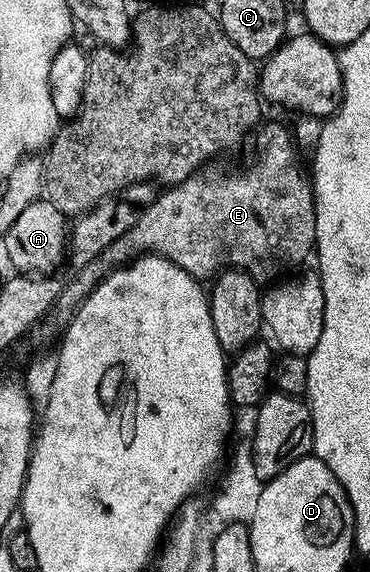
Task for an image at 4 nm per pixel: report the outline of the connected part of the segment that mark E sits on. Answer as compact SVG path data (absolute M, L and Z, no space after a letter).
M264 121L254 131L255 155L248 166L235 170L232 174L222 174L219 170L203 168L190 174L184 182L175 186L167 186L164 194L156 193L151 201L144 205L139 213L137 224L125 232L105 252L101 252L84 266L74 271L75 276L63 285L63 290L57 296L51 307L49 320L44 320L35 327L34 337L47 342L50 338L58 339L61 328L66 328L73 320L81 304L97 288L102 278L106 278L112 270L145 254L159 254L167 258L177 268L189 272L196 280L211 280L228 268L242 270L254 282L271 284L282 279L294 266L299 266L308 257L312 257L315 249L315 196L312 183L303 175L299 167L299 154L295 151L295 142L291 134L279 122Z

